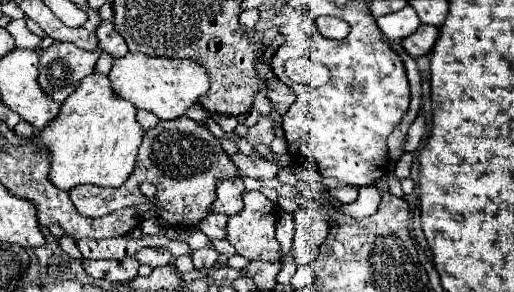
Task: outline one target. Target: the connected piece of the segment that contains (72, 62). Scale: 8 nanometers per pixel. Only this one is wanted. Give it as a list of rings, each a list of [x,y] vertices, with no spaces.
[[[54,43],[38,51],[38,55],[38,85],[50,99],[64,103],[64,99],[76,91],[78,83],[94,73],[100,51],[82,51],[72,43]]]

